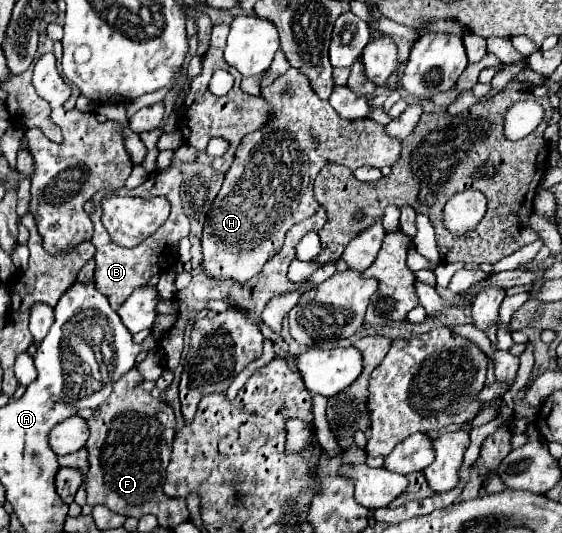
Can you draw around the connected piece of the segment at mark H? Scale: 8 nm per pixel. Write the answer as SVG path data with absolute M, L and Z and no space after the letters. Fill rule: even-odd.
M290 69L280 79L276 79L276 83L272 83L272 87L262 89L262 97L268 99L268 103L274 107L276 115L272 121L268 121L268 127L260 129L258 133L254 131L252 135L246 135L242 139L240 147L236 149L234 163L232 163L230 171L226 173L224 185L222 185L220 193L216 195L216 199L208 211L208 217L204 221L202 267L204 267L204 273L216 281L230 279L230 281L246 283L248 279L258 275L262 271L264 263L282 249L286 231L292 225L312 217L318 211L320 205L314 199L312 185L324 165L340 163L340 165L348 167L350 171L356 171L362 165L380 169L384 165L392 165L400 155L400 141L394 137L388 137L384 133L382 125L378 125L376 121L370 121L370 119L356 119L356 121L342 119L328 101L321 100L312 91L308 78L297 69ZM260 171L262 171L262 175L268 175L270 191L256 191L256 175L260 175Z

